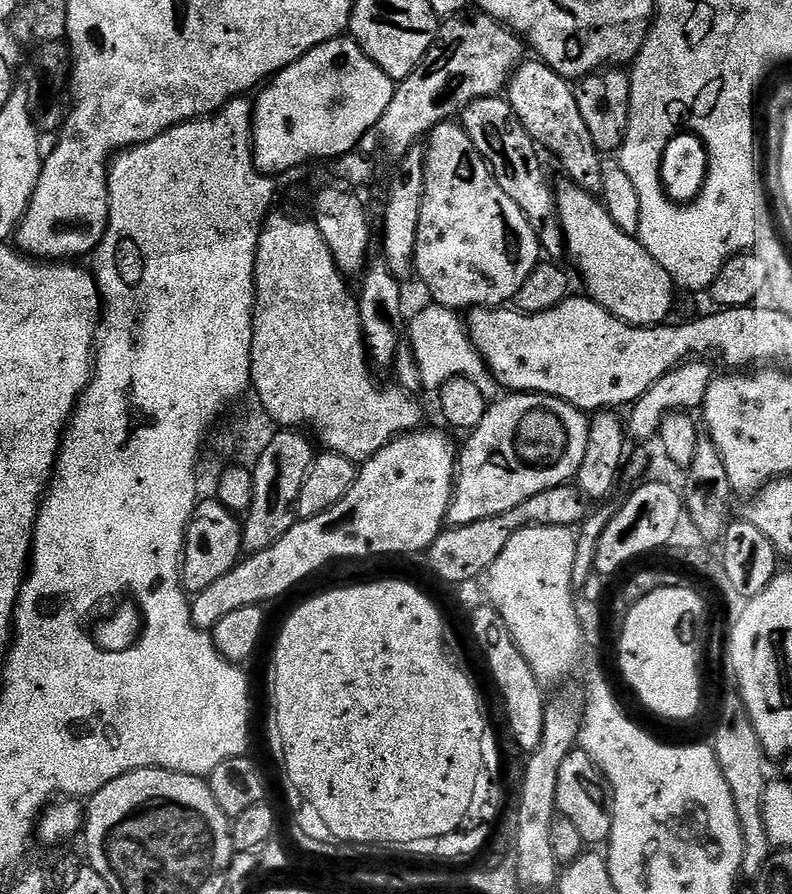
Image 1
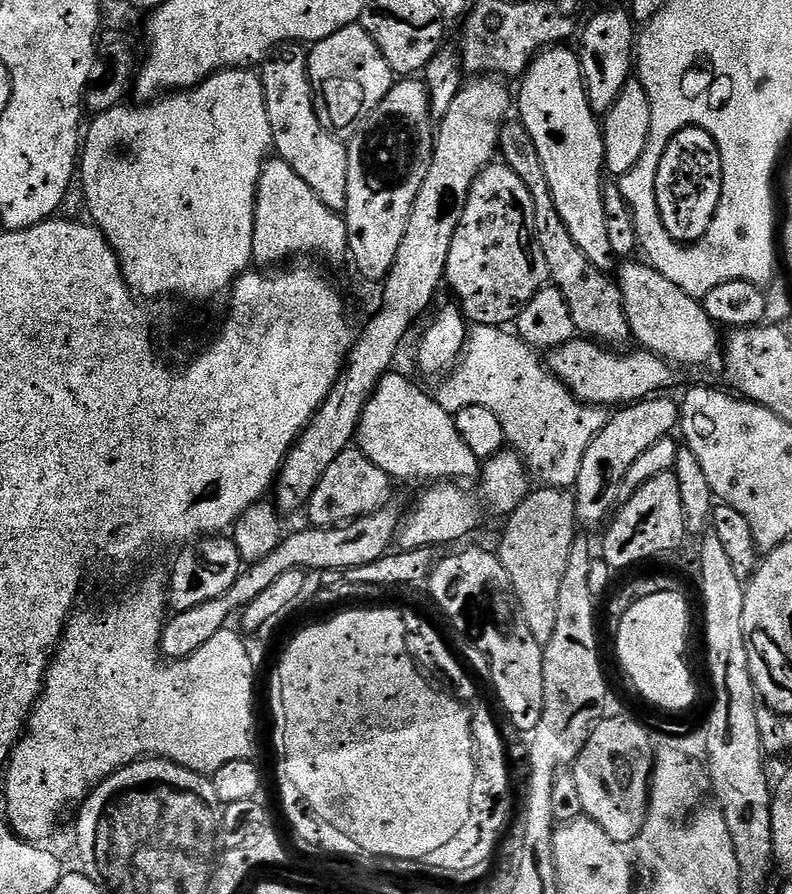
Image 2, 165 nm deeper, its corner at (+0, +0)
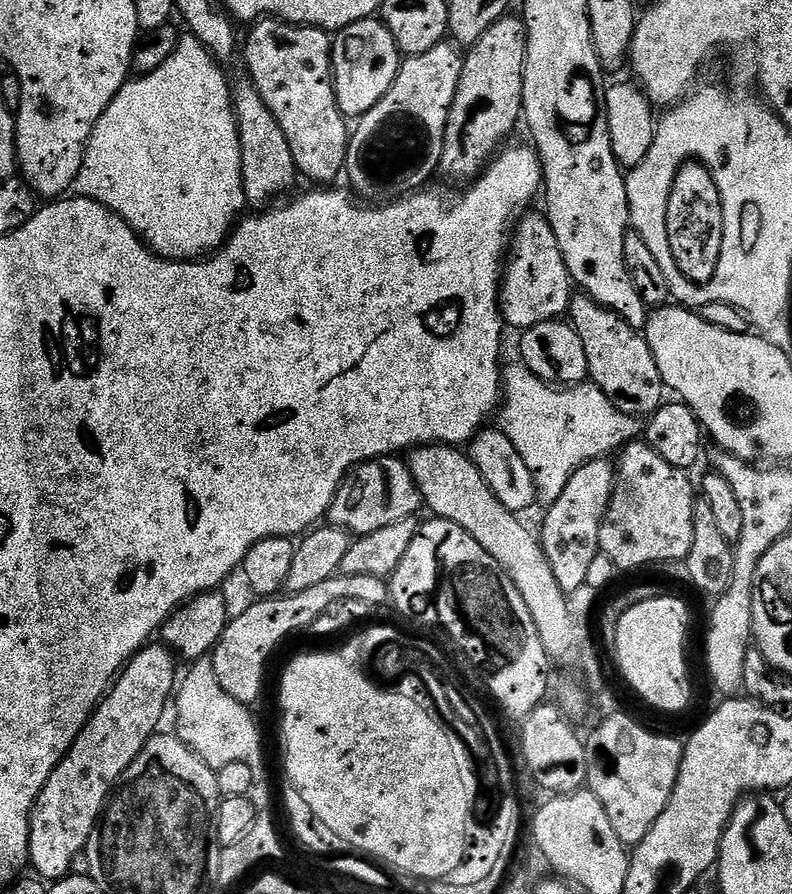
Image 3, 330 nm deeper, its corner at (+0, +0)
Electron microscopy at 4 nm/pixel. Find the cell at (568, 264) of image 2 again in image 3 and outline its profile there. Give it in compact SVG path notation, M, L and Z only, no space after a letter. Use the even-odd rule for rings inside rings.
M583 294L573 295L567 315L572 329L578 334L578 338L582 338L582 346L586 350L588 380L598 390L602 390L602 394L609 396L614 406L622 410L622 414L651 418L666 402L666 389L647 339L617 312L603 308Z

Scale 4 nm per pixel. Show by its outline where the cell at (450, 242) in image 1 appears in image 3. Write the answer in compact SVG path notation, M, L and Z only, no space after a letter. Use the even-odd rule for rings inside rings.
M525 211L515 221L502 273L500 315L509 329L523 330L561 319L571 306L574 295L572 275L562 258L562 250L558 250L558 238L548 217L532 211Z

